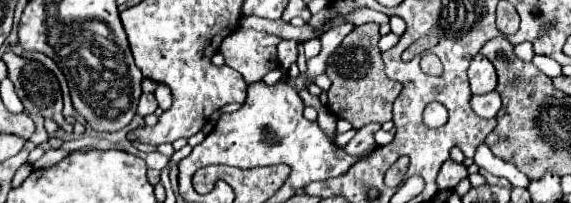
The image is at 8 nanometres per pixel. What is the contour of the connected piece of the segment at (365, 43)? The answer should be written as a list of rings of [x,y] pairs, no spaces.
[[[376,24],[356,26],[346,36],[342,46],[334,50],[326,68],[326,76],[332,80],[332,86],[328,90],[328,108],[338,118],[342,116],[344,120],[348,120],[356,130],[360,126],[384,124],[386,120],[392,120],[392,104],[396,96],[402,92],[402,84],[388,80],[384,74],[378,40],[380,40],[380,32]]]

